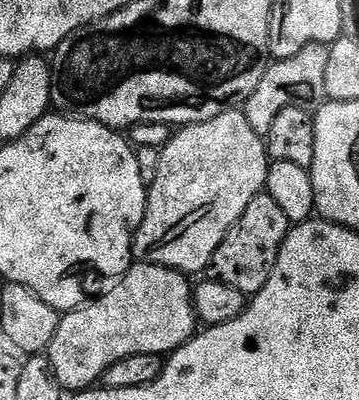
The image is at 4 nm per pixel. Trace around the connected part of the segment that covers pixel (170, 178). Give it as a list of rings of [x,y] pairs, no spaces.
[[[231,109],[220,113],[216,117],[212,117],[208,121],[192,123],[175,130],[171,134],[170,140],[166,142],[166,146],[161,148],[160,169],[156,169],[156,177],[148,184],[146,212],[144,213],[144,221],[138,226],[138,231],[134,235],[133,258],[140,263],[151,263],[152,265],[160,265],[161,267],[170,267],[173,271],[181,271],[187,277],[194,277],[197,271],[203,270],[205,272],[212,261],[212,253],[216,253],[216,249],[220,245],[220,241],[224,241],[228,229],[232,229],[232,225],[236,225],[236,221],[240,221],[240,213],[244,213],[244,209],[248,209],[248,201],[252,201],[252,197],[256,197],[265,192],[266,178],[268,177],[268,169],[270,168],[271,162],[270,156],[266,153],[265,138],[258,135],[256,129],[252,129],[252,125],[248,125],[248,117],[246,116],[245,110]]]

